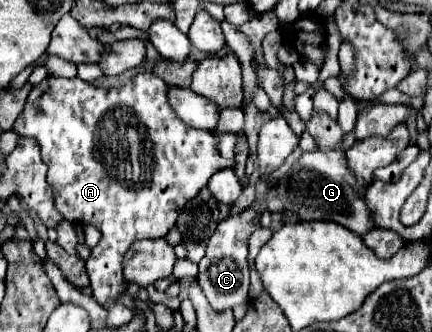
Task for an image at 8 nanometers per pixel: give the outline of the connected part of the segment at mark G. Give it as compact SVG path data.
M341 151L303 153L291 171L277 183L277 197L285 211L295 213L303 221L335 221L357 235L365 235L375 229L371 211L365 205L365 187L357 185L355 175L347 167L347 157Z

